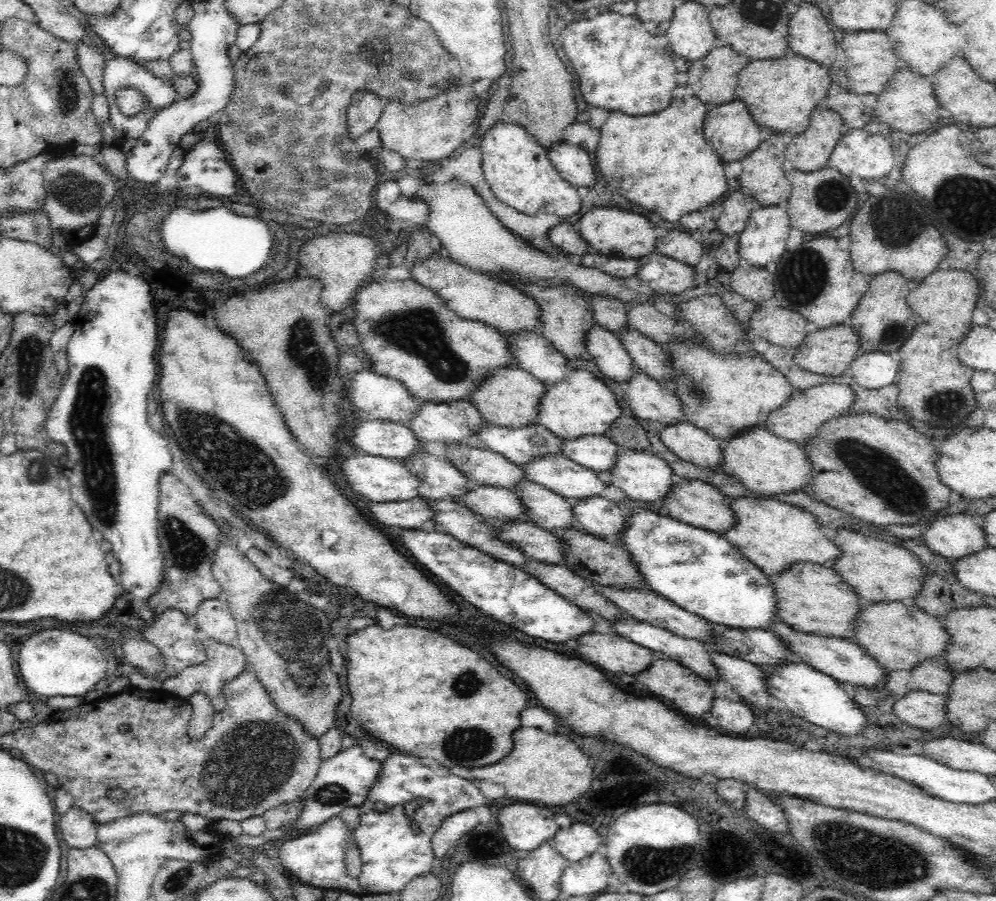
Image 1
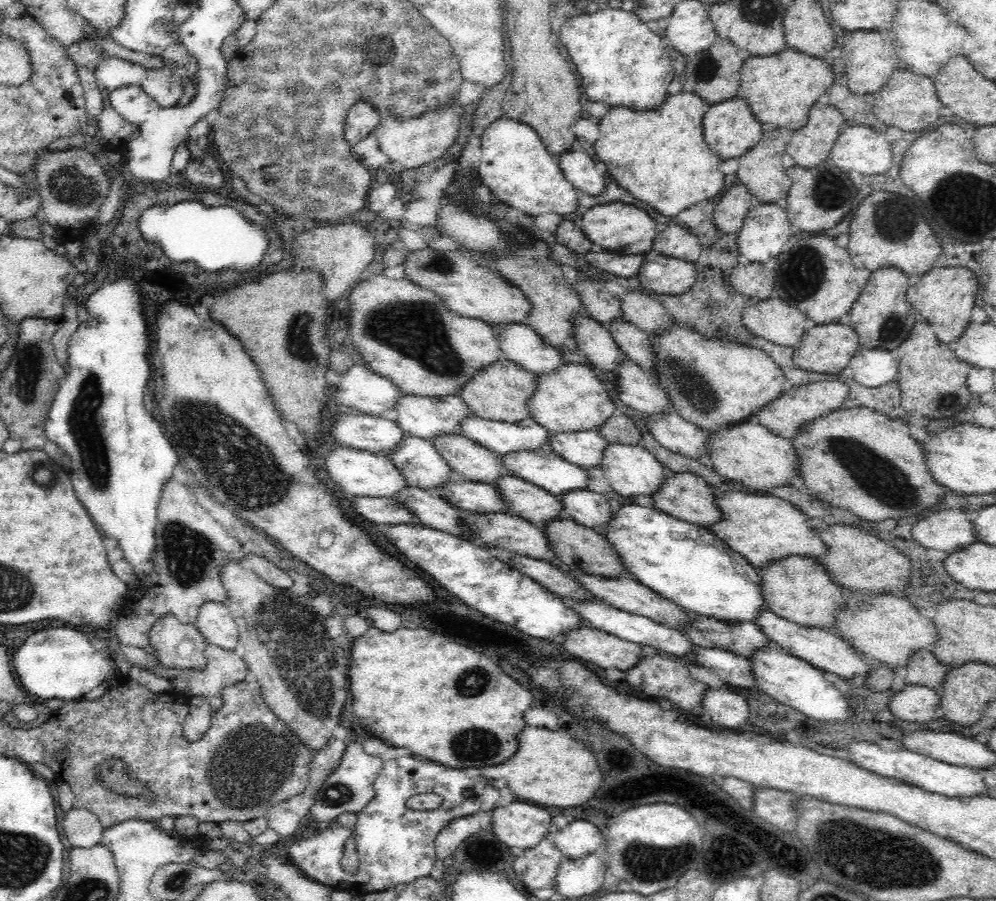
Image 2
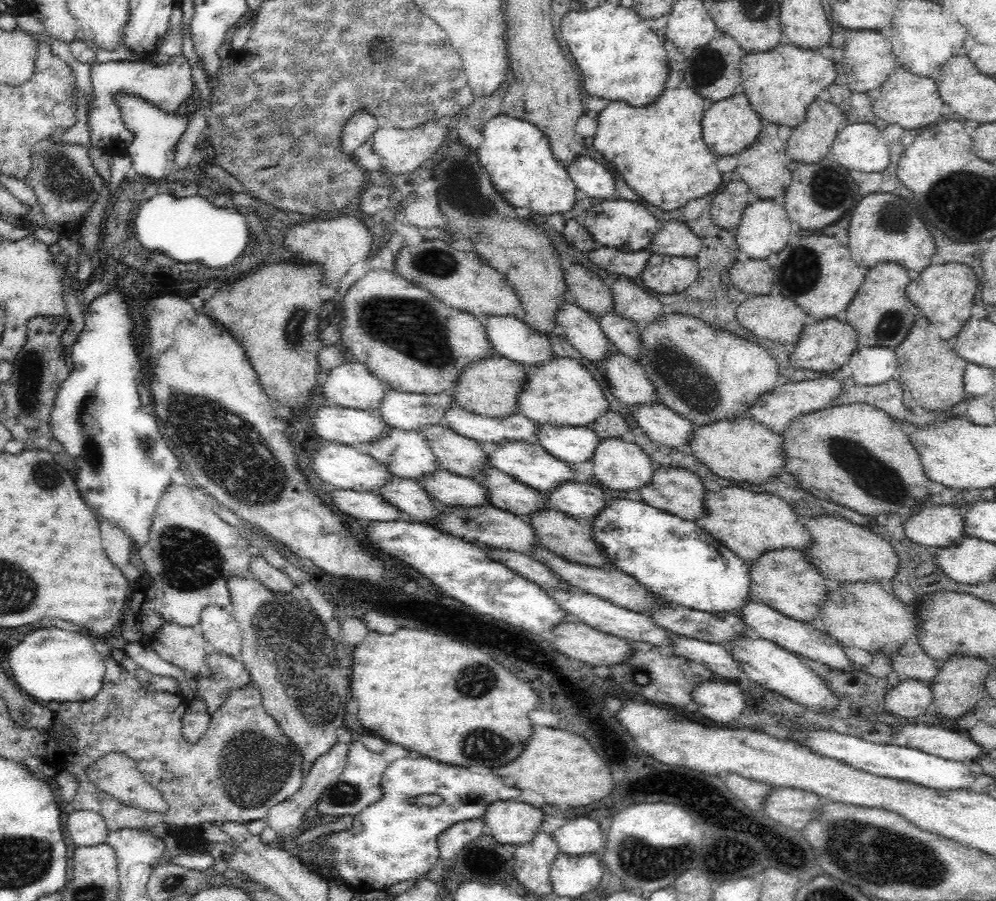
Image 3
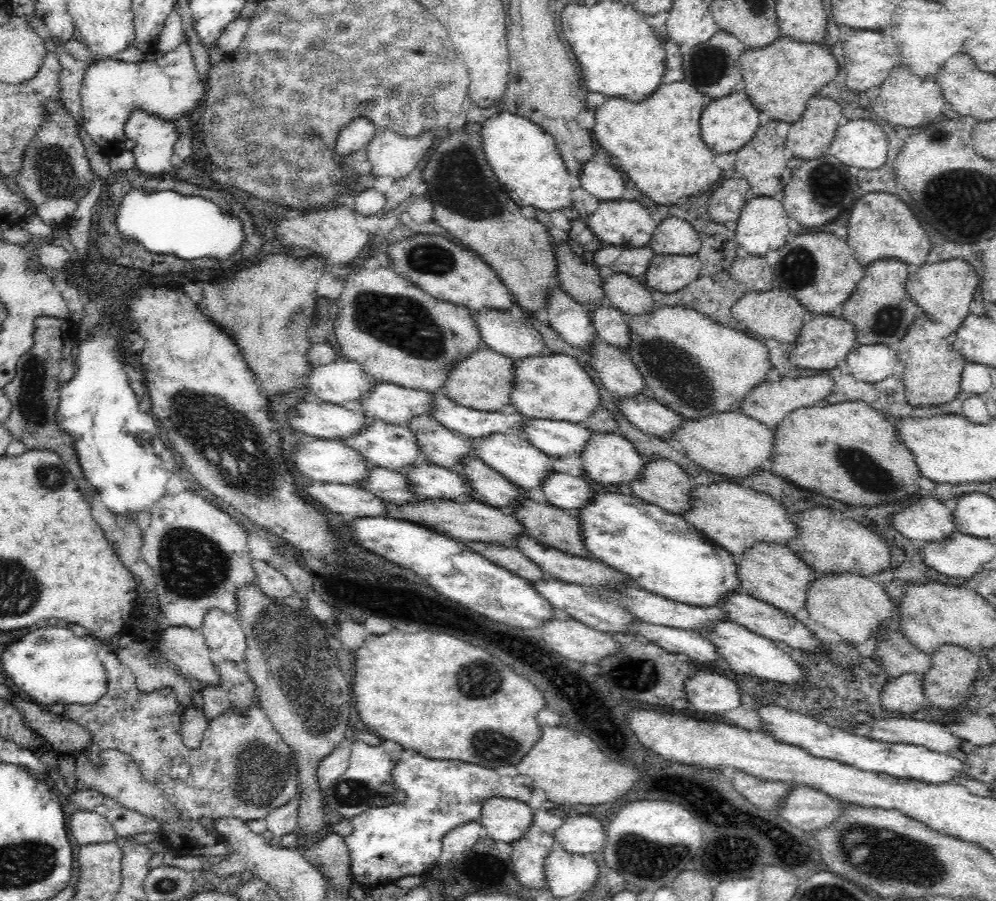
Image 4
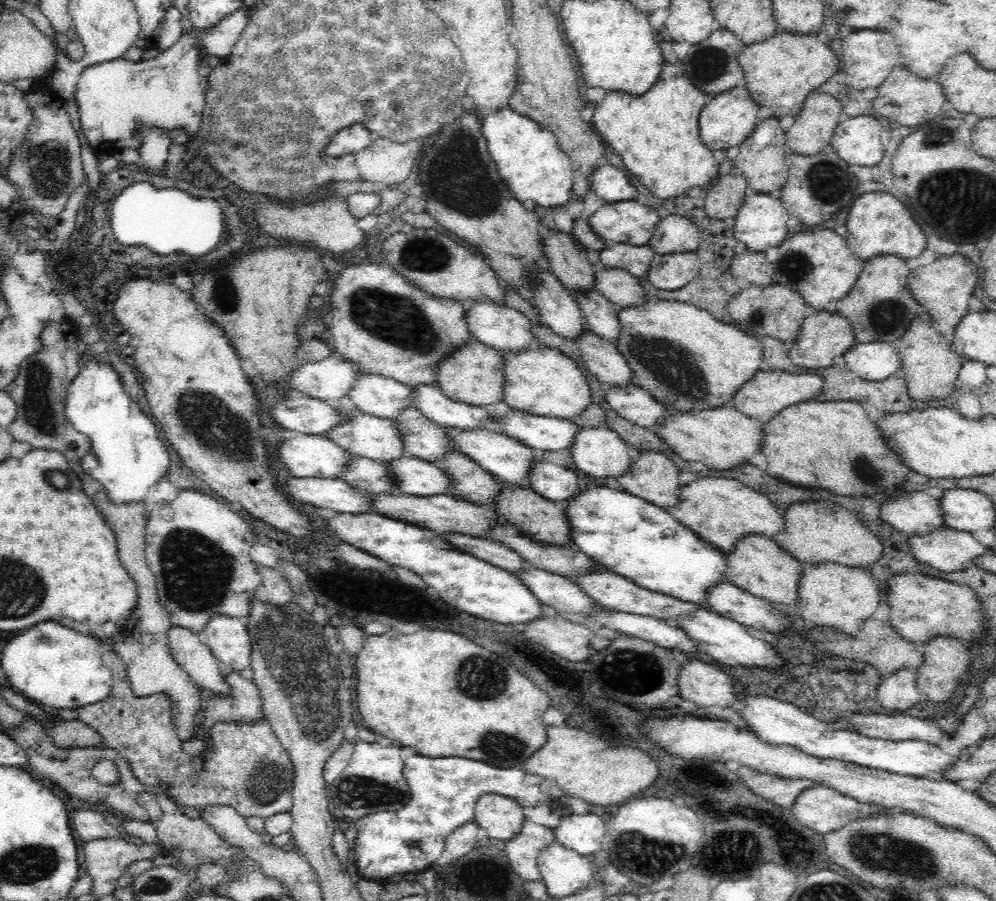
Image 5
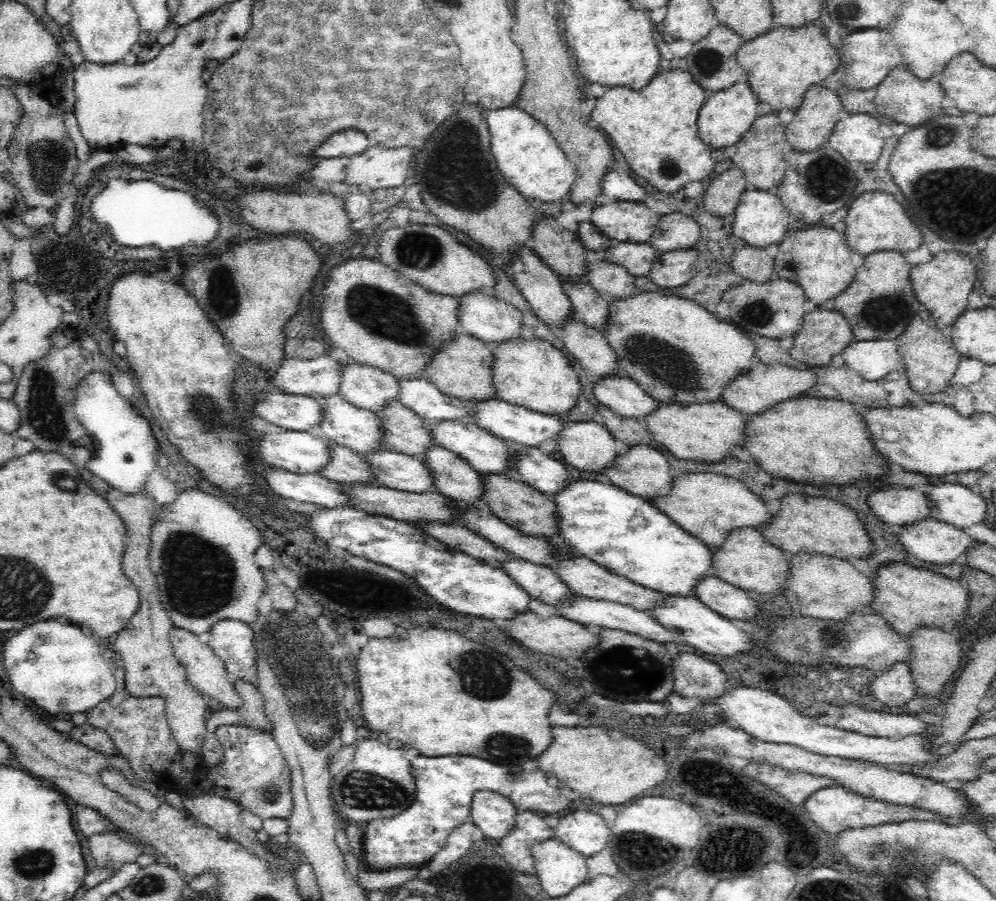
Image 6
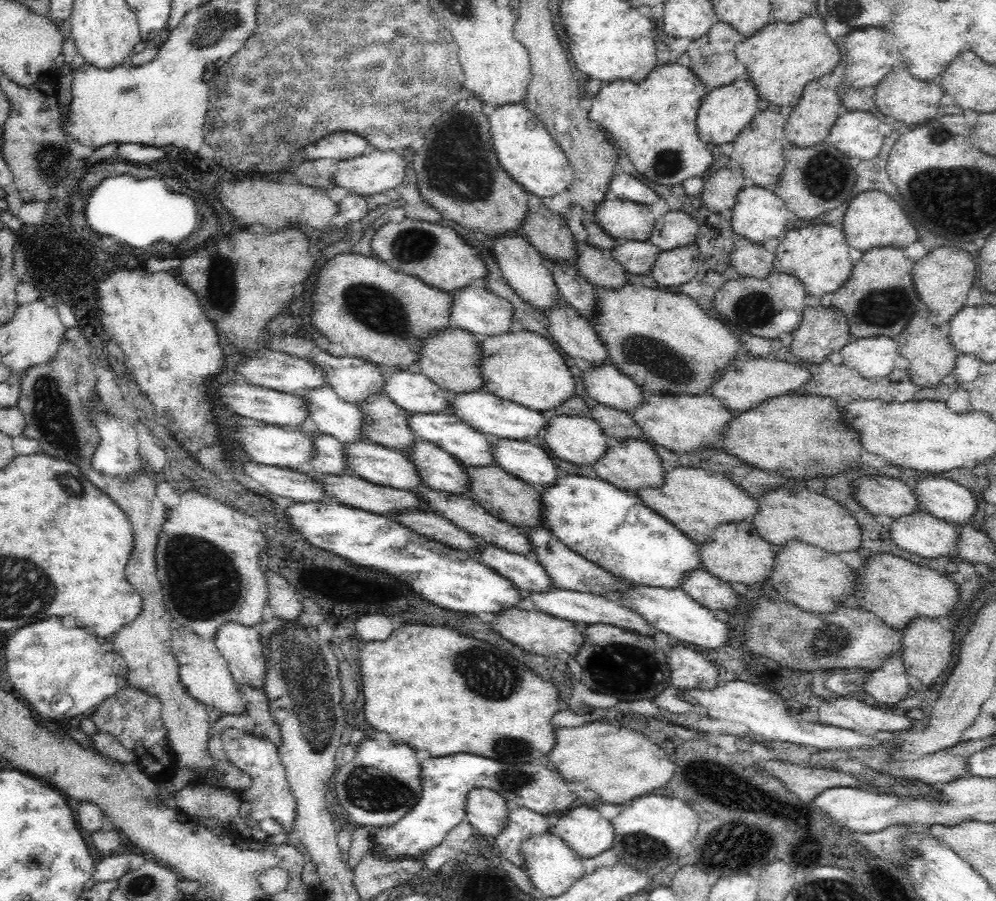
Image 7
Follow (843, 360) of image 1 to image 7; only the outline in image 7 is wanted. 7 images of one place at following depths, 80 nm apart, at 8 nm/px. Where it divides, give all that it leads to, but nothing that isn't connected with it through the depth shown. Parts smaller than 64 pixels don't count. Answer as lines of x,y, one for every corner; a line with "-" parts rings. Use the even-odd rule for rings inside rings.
821,305
805,308
800,326
791,335
791,353
798,360
817,365
852,341
844,314
833,307

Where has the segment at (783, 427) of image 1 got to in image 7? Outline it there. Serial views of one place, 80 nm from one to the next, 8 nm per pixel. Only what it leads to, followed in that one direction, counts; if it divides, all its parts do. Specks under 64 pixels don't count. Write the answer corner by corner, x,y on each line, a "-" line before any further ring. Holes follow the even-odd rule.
747,353
739,355
735,363
727,368
720,382
712,387
711,394
734,414
746,412
768,399
793,394
812,378
806,367
798,367
776,358
756,359

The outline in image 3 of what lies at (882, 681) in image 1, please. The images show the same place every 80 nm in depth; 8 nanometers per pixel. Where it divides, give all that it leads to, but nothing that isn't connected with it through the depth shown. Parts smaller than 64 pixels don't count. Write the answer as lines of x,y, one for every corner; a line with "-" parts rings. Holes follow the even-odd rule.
756,600
748,601
747,605
741,608
740,617
751,628
755,636
769,640
796,656
822,663
842,672
850,672
853,667
854,662
846,655
842,644
832,638
818,624
798,622
792,617
784,616
770,606
766,606
764,603
758,603

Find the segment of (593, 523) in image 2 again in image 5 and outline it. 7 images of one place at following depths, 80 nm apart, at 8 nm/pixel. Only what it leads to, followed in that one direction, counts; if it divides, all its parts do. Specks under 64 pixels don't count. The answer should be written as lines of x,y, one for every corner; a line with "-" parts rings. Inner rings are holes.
541,456
533,464
529,482
533,491
560,504
567,504
581,491
574,471
542,461

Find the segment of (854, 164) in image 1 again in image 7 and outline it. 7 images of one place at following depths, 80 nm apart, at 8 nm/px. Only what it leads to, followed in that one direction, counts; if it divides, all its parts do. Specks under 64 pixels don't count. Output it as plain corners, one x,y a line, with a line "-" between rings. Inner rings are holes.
848,111
844,116
836,119
824,142
830,143
844,155
850,156
850,160
876,158
885,139
885,136
878,131
878,124
880,124
879,118
871,112

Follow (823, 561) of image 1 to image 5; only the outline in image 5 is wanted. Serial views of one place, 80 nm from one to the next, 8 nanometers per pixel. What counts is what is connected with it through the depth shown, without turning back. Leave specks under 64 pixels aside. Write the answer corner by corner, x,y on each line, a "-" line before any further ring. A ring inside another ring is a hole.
703,474
702,479
682,486
680,496
679,505
667,511
724,554
732,552
743,536
755,534
772,539
786,528
784,515
765,494
732,478
708,478

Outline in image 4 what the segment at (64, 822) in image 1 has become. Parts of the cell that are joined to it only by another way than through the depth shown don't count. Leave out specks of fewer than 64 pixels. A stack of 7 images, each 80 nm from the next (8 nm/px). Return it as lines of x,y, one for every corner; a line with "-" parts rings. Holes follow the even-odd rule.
73,811
68,828
79,845
112,842
117,836
106,817
90,811

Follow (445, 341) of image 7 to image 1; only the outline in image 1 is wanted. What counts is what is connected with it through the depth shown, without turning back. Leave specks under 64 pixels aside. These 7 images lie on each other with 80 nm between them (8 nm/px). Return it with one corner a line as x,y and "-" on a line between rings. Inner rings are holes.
519,366
506,367
485,378
479,385
469,401
480,411
486,424
519,429
539,422
539,406
548,388
532,373

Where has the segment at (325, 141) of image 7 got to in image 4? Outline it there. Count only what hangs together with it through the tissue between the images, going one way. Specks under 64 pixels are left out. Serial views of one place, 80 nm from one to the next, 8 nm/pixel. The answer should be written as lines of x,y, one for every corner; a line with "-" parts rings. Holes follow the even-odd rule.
356,116
338,133
336,157
345,157
366,145
378,133
377,126
365,116

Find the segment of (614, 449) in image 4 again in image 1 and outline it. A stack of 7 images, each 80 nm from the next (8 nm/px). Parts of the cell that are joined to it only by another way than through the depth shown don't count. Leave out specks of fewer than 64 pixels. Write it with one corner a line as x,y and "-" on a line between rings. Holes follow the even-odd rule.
620,448
611,474
613,486
623,490
627,498
647,503
658,502
659,500
663,501
667,497
667,494
678,484
672,479
672,475
674,474
672,467
663,458
660,458
653,452
647,453

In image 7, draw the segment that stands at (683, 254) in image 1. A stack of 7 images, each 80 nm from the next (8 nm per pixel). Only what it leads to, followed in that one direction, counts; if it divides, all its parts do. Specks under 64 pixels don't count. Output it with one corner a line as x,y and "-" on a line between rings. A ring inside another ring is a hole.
669,211
655,219
649,242
661,252
668,252
695,243
698,234
698,223
692,217
680,211

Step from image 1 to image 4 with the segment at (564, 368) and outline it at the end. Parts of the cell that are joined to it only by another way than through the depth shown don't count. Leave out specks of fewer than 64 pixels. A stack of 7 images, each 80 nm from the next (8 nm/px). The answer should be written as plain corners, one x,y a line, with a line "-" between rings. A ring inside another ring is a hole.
478,310
471,314
486,348
515,361
550,354
543,336
528,318
500,310

